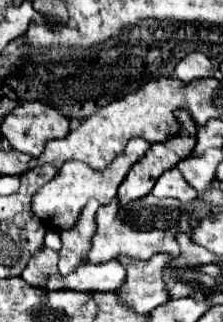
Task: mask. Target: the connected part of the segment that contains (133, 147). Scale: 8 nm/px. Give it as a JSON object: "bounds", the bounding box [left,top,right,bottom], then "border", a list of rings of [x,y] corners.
{"bounds":[31,137,149,229],"border":[[[139,137],[131,139],[127,143],[125,153],[119,155],[119,159],[111,161],[101,171],[95,171],[95,169],[91,169],[79,161],[67,161],[61,167],[61,171],[43,189],[39,189],[35,193],[35,199],[31,201],[33,213],[45,223],[49,223],[49,225],[53,223],[53,227],[57,227],[57,229],[71,229],[75,225],[75,219],[79,217],[79,213],[83,211],[83,207],[89,199],[97,199],[101,205],[107,205],[117,197],[117,187],[121,185],[121,181],[125,179],[125,175],[133,167],[133,163],[137,163],[145,155],[147,147],[149,147],[147,141],[143,141]]]}

